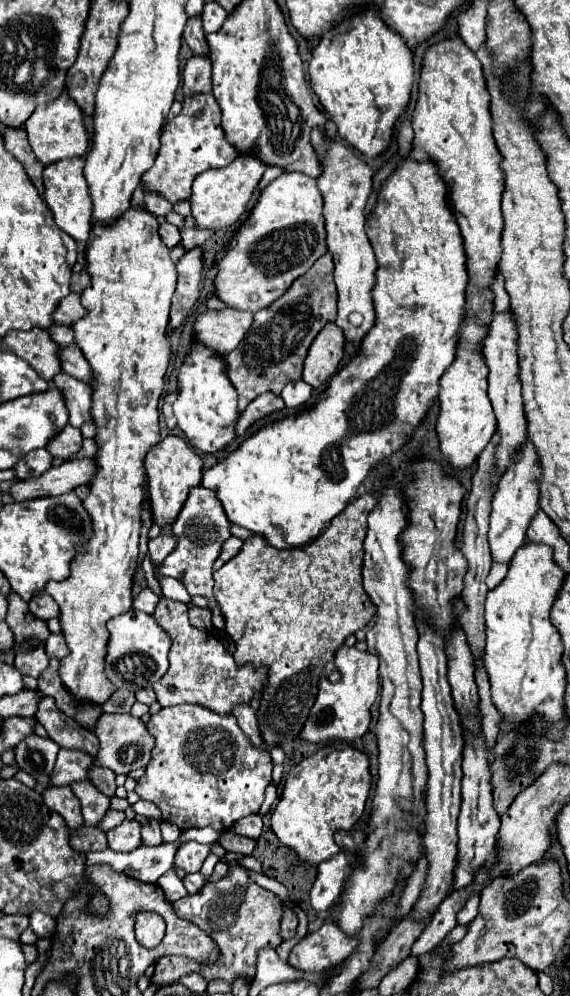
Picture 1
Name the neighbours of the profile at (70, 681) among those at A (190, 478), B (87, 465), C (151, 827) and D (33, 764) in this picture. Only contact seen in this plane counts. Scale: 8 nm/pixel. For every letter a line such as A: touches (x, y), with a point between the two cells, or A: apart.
A: touches (144, 467)
B: touches (95, 470)
C: apart
D: apart

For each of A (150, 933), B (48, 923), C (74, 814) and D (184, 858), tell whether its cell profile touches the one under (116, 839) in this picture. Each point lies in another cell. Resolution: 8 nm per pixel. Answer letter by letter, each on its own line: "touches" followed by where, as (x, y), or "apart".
A: apart
B: apart
C: apart
D: apart

